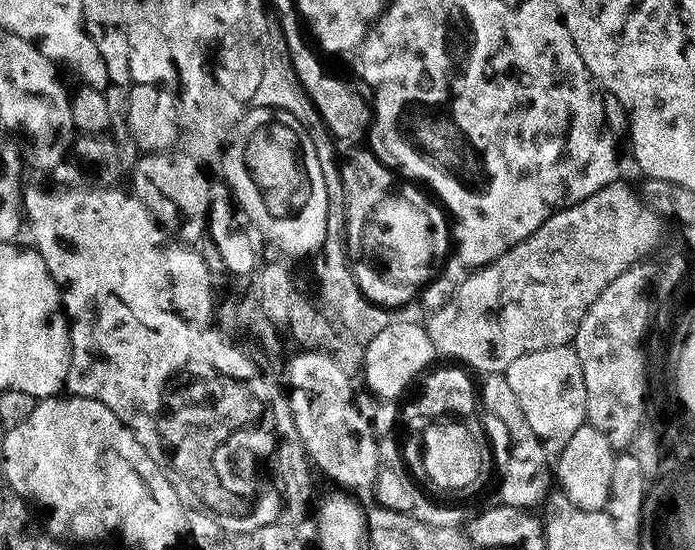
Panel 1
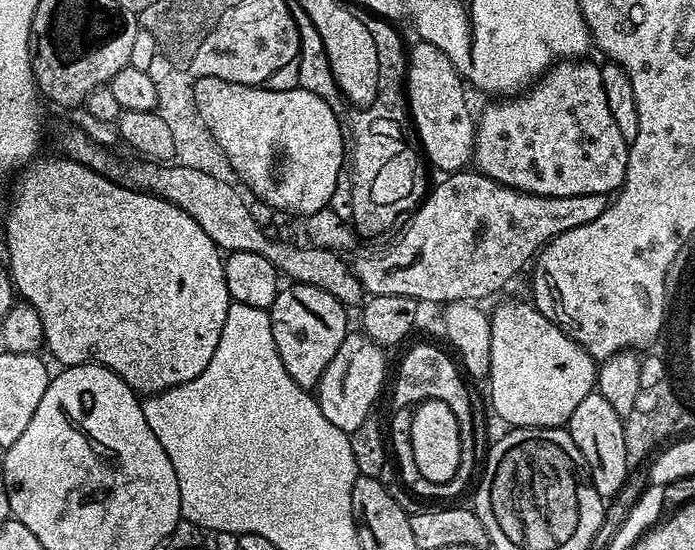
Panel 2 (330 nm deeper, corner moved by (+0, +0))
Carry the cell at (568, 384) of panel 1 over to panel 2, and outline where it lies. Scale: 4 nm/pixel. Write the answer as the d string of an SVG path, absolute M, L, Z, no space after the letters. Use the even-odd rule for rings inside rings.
M531 303L525 304L500 304L496 309L491 309L490 319L492 333L490 334L490 370L486 377L486 383L492 387L492 408L505 420L505 425L517 428L558 428L567 425L568 419L578 410L578 402L586 398L596 388L597 361L587 352L582 345L574 342L552 319L541 314Z

